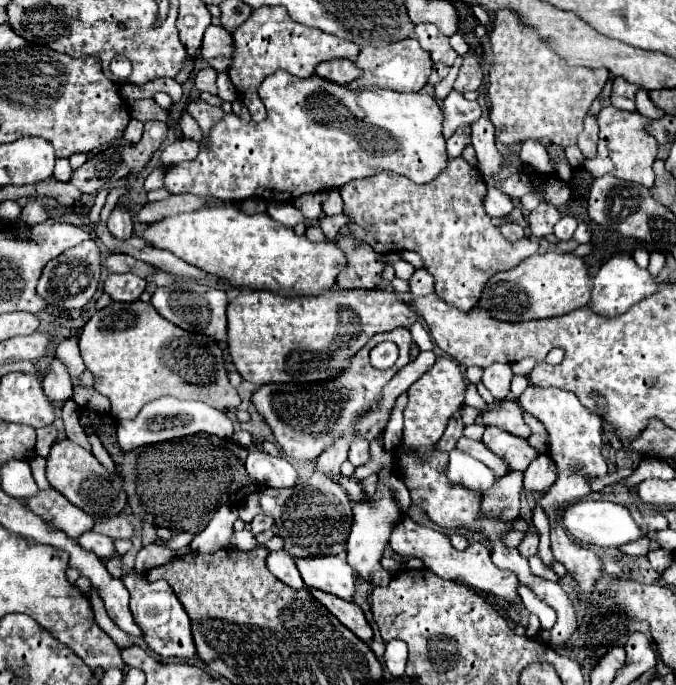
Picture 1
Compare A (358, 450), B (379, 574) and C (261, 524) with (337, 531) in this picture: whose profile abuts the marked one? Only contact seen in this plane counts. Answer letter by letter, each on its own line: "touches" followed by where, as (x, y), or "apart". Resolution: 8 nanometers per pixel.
A: touches (349, 449)
B: touches (350, 527)
C: touches (265, 514)

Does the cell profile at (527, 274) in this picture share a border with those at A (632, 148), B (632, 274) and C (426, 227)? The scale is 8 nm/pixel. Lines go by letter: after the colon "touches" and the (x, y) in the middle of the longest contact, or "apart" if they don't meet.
A: apart
B: touches (591, 291)
C: touches (504, 270)

